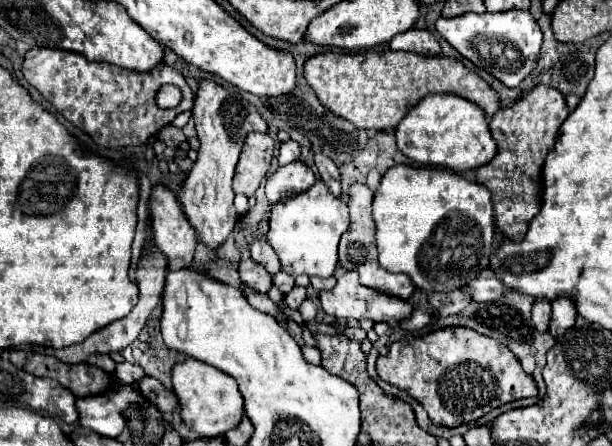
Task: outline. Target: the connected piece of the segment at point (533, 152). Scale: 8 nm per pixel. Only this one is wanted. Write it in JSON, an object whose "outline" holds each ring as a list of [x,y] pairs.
{"outline":[[[544,84],[522,96],[512,108],[498,110],[490,120],[490,132],[498,144],[498,154],[474,172],[476,182],[492,192],[496,228],[510,240],[524,240],[530,220],[542,206],[542,166],[546,154],[554,148],[558,128],[568,118],[570,110],[564,96]]]}

